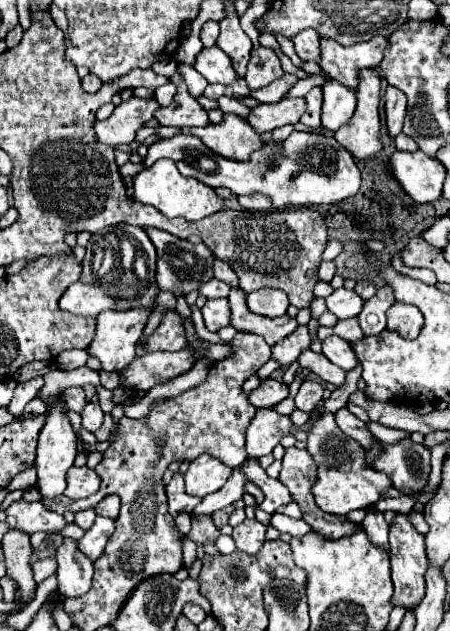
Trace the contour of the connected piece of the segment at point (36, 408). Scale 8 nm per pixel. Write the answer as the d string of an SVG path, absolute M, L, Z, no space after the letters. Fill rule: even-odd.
M35 397L33 401L29 401L29 403L27 403L27 407L25 407L25 417L41 415L43 411L47 411L47 405L45 405L45 401L43 401L41 397Z

